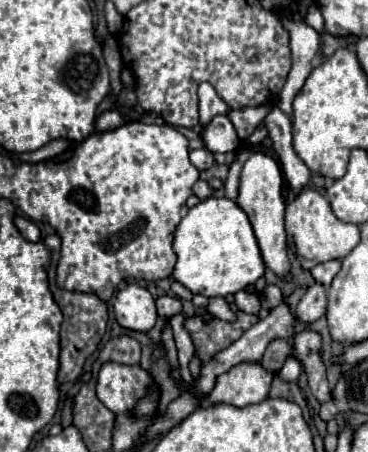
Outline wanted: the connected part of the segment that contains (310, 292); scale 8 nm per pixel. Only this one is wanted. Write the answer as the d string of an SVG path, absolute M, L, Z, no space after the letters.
M315 283L313 287L309 287L305 291L305 295L301 297L297 309L295 309L295 317L305 323L305 325L311 325L313 321L317 321L321 315L325 315L325 287L321 283Z

